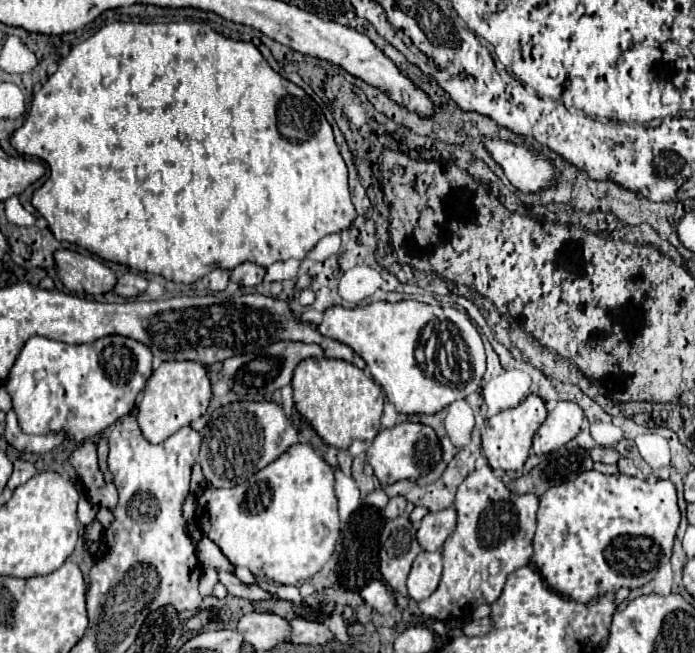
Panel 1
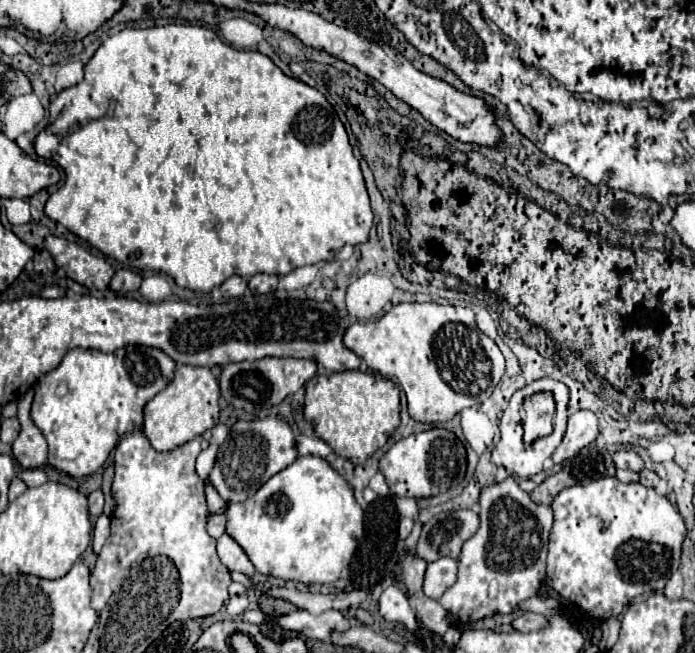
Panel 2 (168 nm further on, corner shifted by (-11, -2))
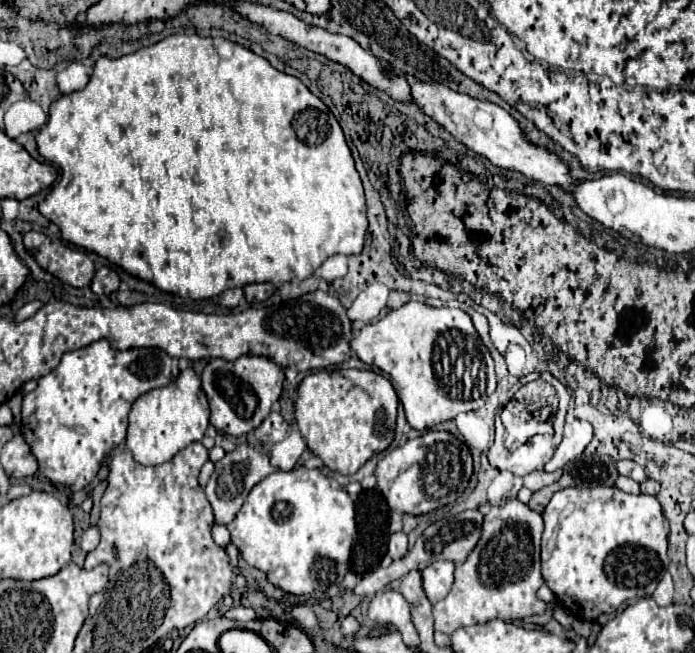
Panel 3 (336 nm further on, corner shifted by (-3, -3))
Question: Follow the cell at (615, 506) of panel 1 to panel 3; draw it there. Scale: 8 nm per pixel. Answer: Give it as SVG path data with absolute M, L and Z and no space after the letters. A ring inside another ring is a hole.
M569 487L569 489L563 489L563 491L559 491L559 493L555 493L551 497L549 505L543 511L543 521L545 521L545 531L543 531L543 539L541 539L541 571L543 571L543 579L549 585L549 589L557 595L557 599L563 601L567 611L571 611L579 619L593 621L593 619L597 619L603 613L613 613L621 603L625 603L629 599L641 597L641 593L645 593L647 587L653 593L657 583L661 581L661 577L665 575L665 571L669 567L665 517L663 517L659 501L655 497L651 497L651 495L629 495L629 493L623 493L617 487L593 487L593 489L587 489L587 487Z

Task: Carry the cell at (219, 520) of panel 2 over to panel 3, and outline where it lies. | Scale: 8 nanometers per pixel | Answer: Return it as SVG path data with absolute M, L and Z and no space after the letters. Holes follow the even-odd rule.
M249 443L245 445L239 445L233 453L227 453L221 461L215 463L215 471L205 487L205 495L207 495L207 501L211 503L213 507L213 515L215 515L215 521L219 523L231 523L235 519L235 515L239 513L245 497L249 495L249 491L259 483L263 481L267 475L271 475L275 471L275 467L269 463L269 457L265 455L265 449L263 447L251 447Z

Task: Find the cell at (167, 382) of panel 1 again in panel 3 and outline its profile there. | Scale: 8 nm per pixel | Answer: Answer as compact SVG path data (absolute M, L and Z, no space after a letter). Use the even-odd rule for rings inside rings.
M183 369L181 375L167 387L151 389L131 406L125 438L127 449L141 465L161 465L171 461L189 443L201 441L209 425L209 403L201 389L201 381L193 369Z

